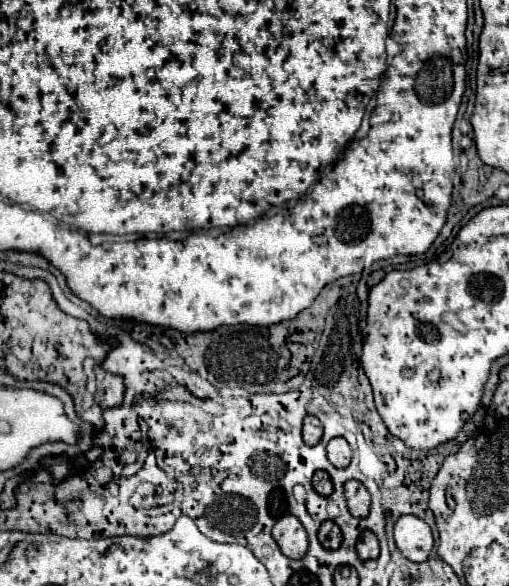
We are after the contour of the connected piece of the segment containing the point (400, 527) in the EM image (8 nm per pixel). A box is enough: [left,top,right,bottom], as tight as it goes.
[394,516,432,562]

